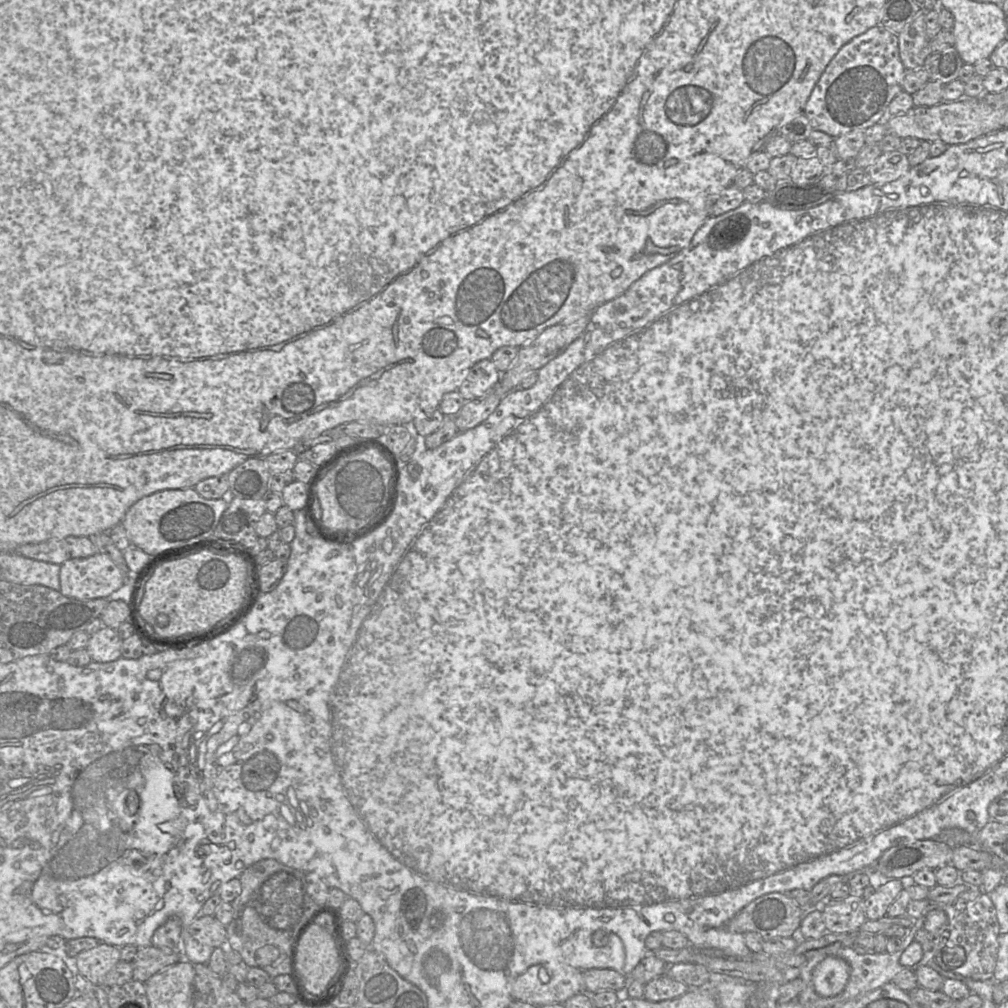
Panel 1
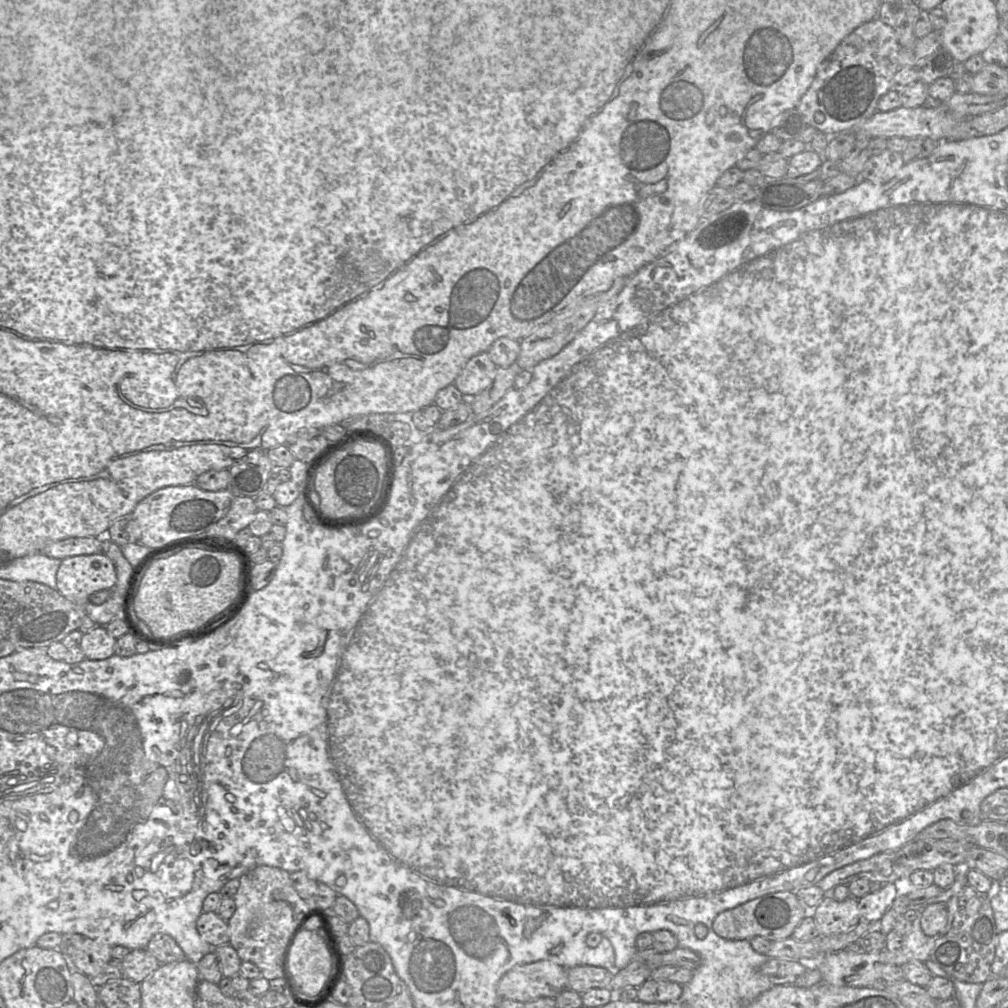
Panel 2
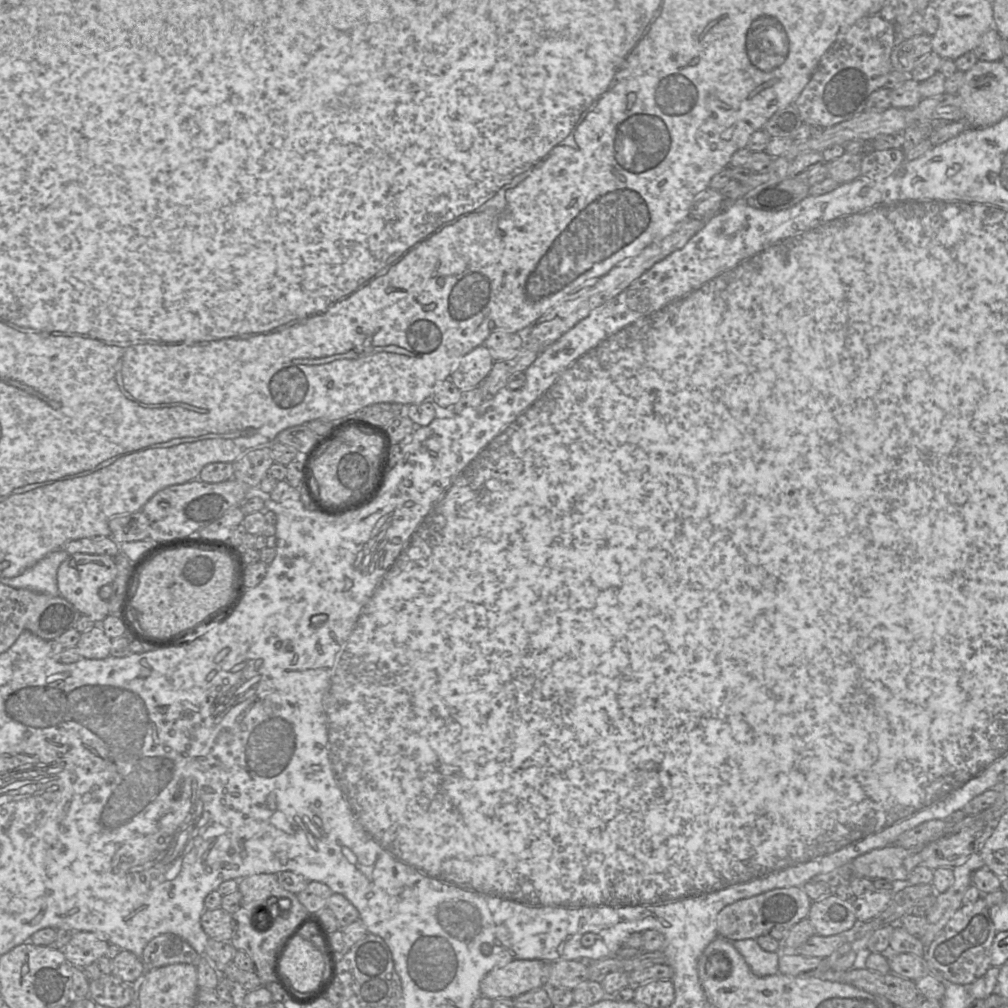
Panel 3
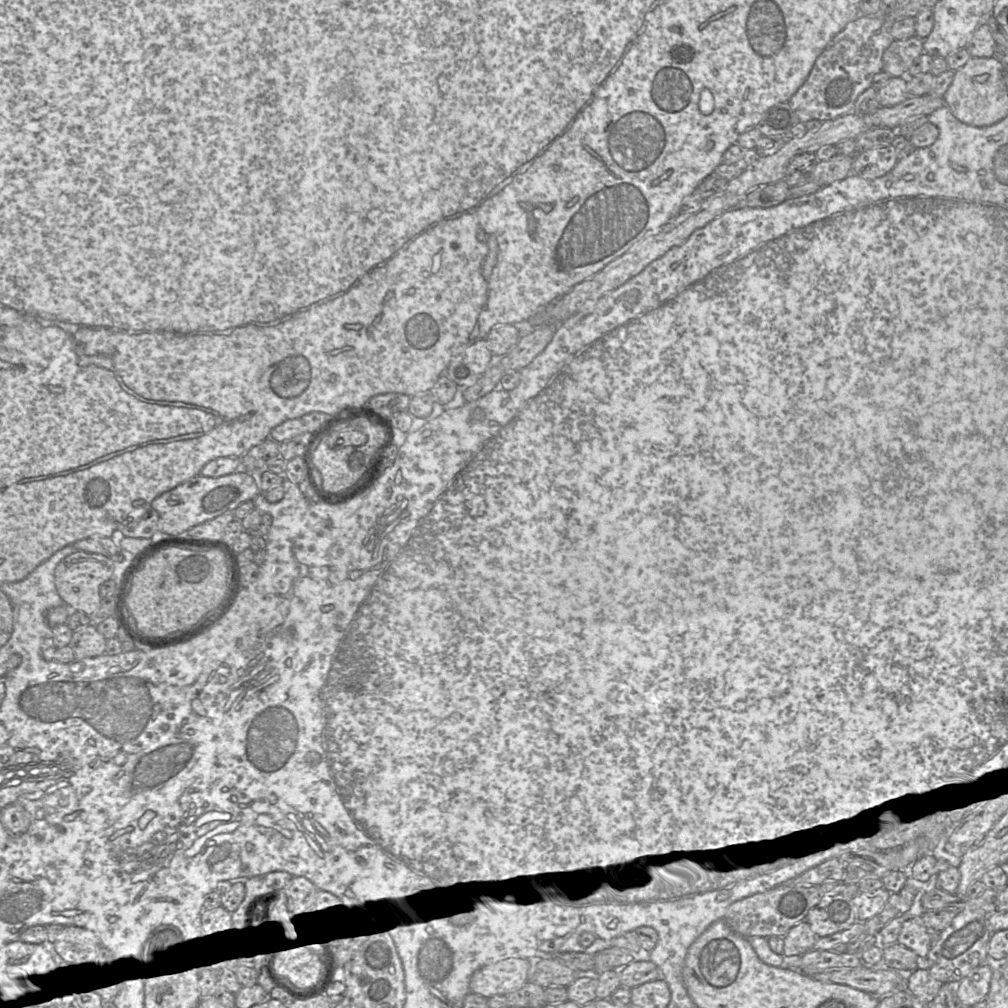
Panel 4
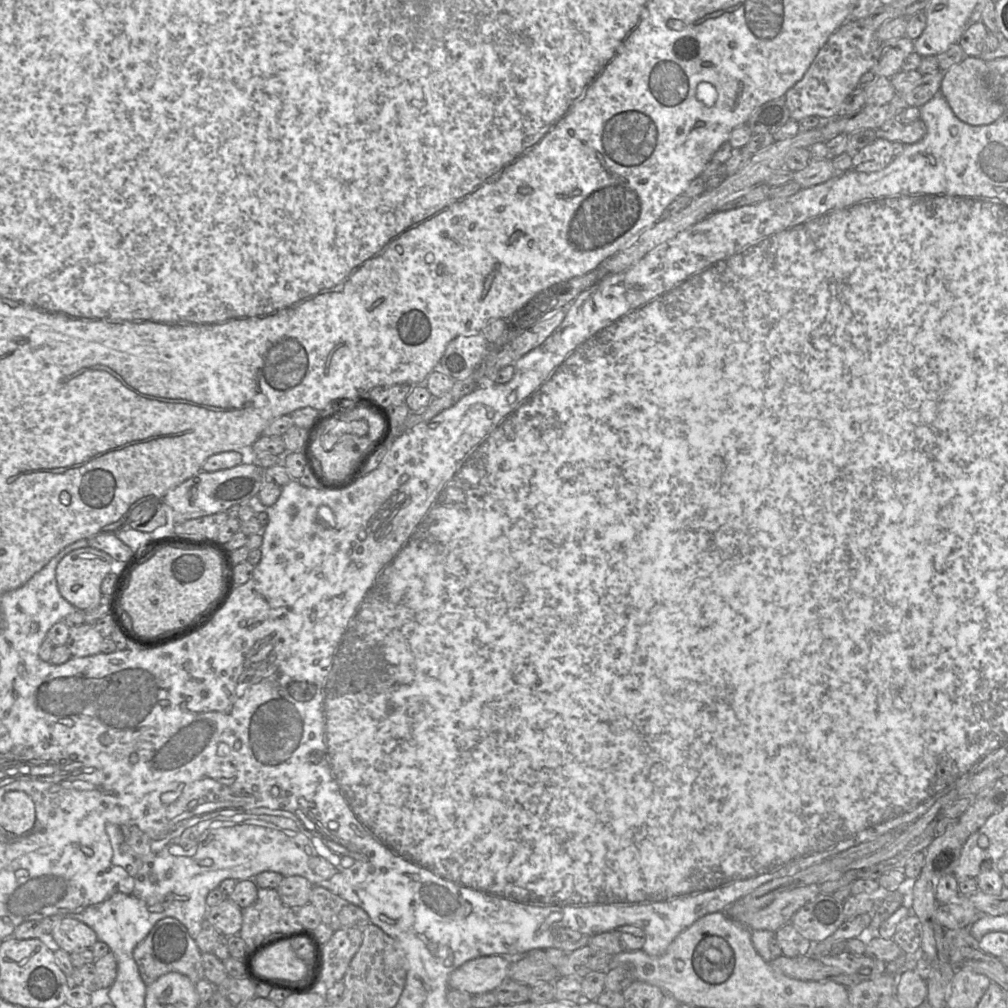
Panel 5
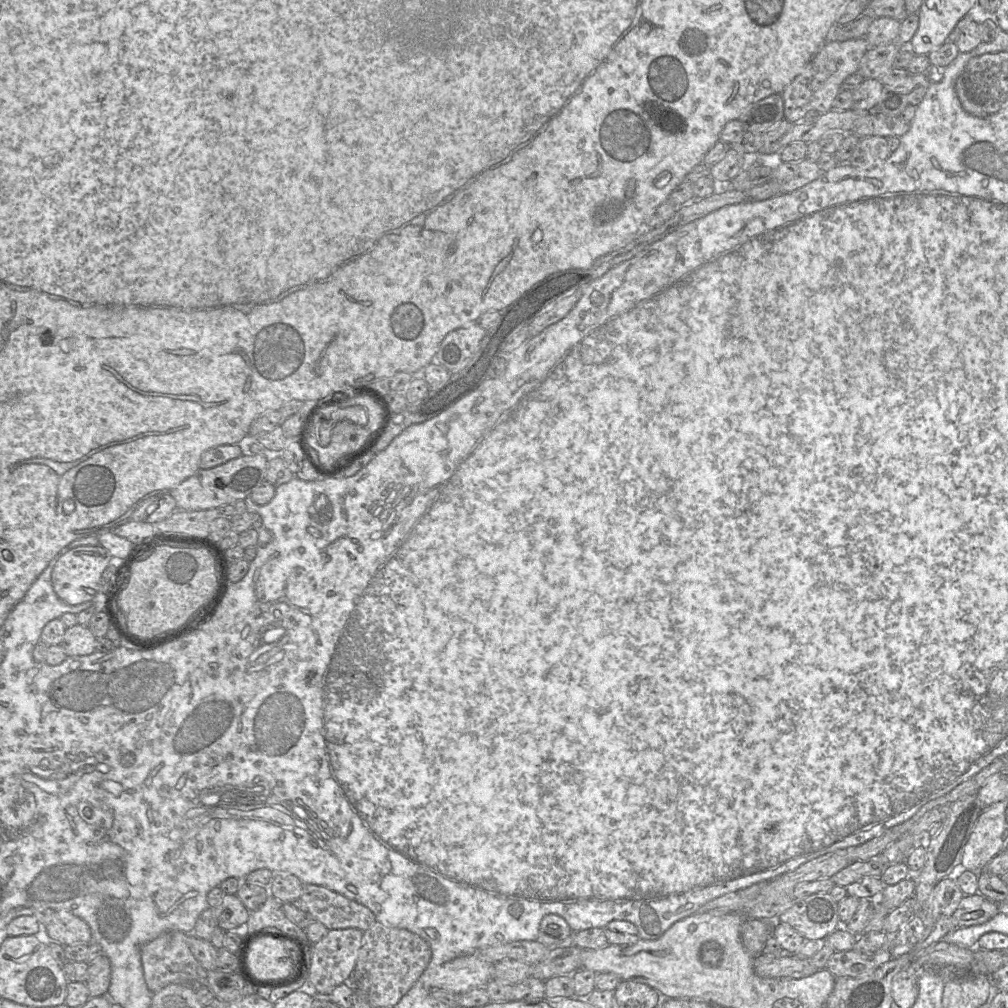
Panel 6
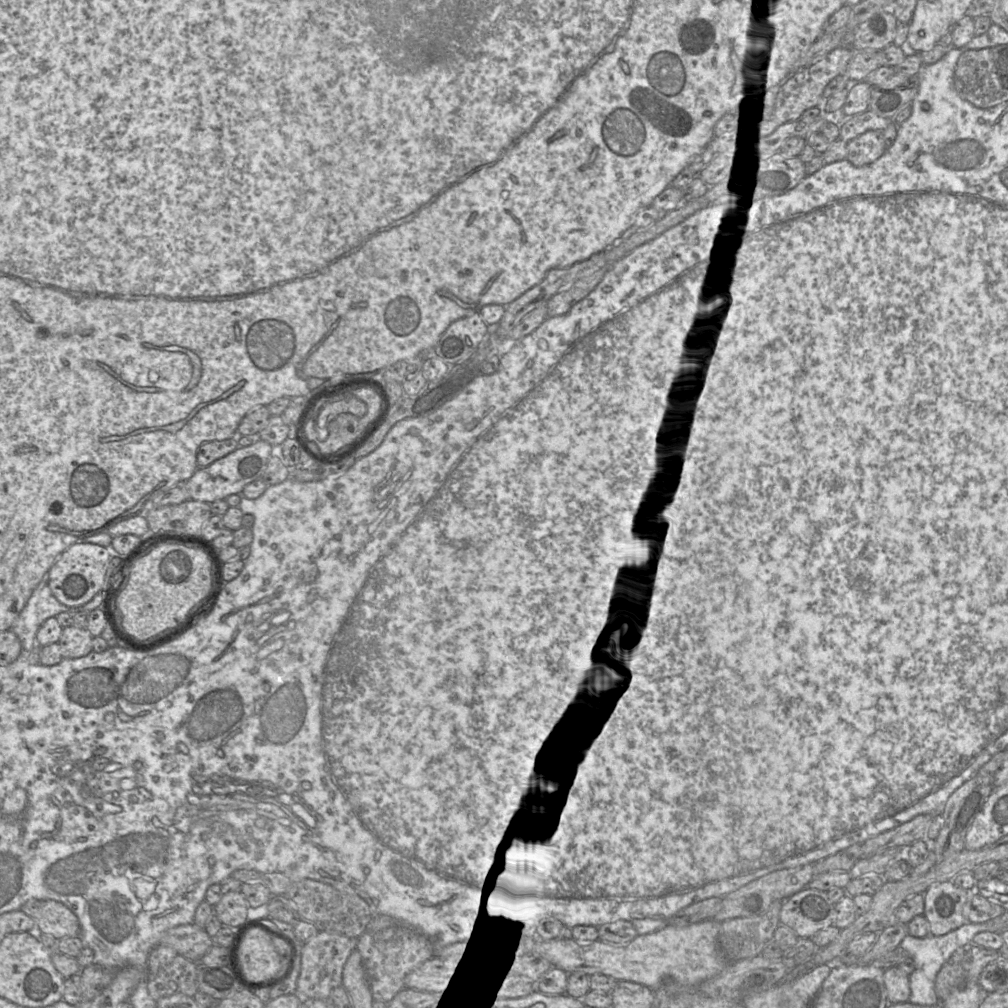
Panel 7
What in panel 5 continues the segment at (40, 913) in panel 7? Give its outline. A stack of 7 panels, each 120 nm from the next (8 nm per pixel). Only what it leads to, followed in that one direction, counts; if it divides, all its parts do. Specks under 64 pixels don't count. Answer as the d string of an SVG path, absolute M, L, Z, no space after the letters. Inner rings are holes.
M62 917L51 935L55 946L68 954L84 949L92 949L98 941L98 937L92 928L70 917Z

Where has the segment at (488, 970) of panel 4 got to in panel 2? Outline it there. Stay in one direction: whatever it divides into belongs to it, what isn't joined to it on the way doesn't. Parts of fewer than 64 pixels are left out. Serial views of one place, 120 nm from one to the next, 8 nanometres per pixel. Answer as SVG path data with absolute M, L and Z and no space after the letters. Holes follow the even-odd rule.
M548 960L514 966L498 981L499 999L526 1003L541 997L555 998L567 988L567 969Z

